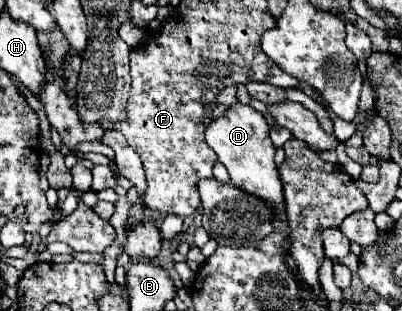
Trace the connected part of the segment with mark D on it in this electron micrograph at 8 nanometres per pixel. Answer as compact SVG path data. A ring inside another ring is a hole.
M233 103L221 117L217 117L209 127L205 129L205 141L207 145L217 153L219 161L227 167L231 181L241 187L243 191L249 191L257 197L263 197L265 201L273 203L277 207L277 231L281 231L287 237L289 243L289 233L287 233L287 219L283 211L283 187L279 179L279 171L275 169L273 157L275 157L275 147L269 139L269 123L263 117L263 113L255 111L251 105L245 103Z

